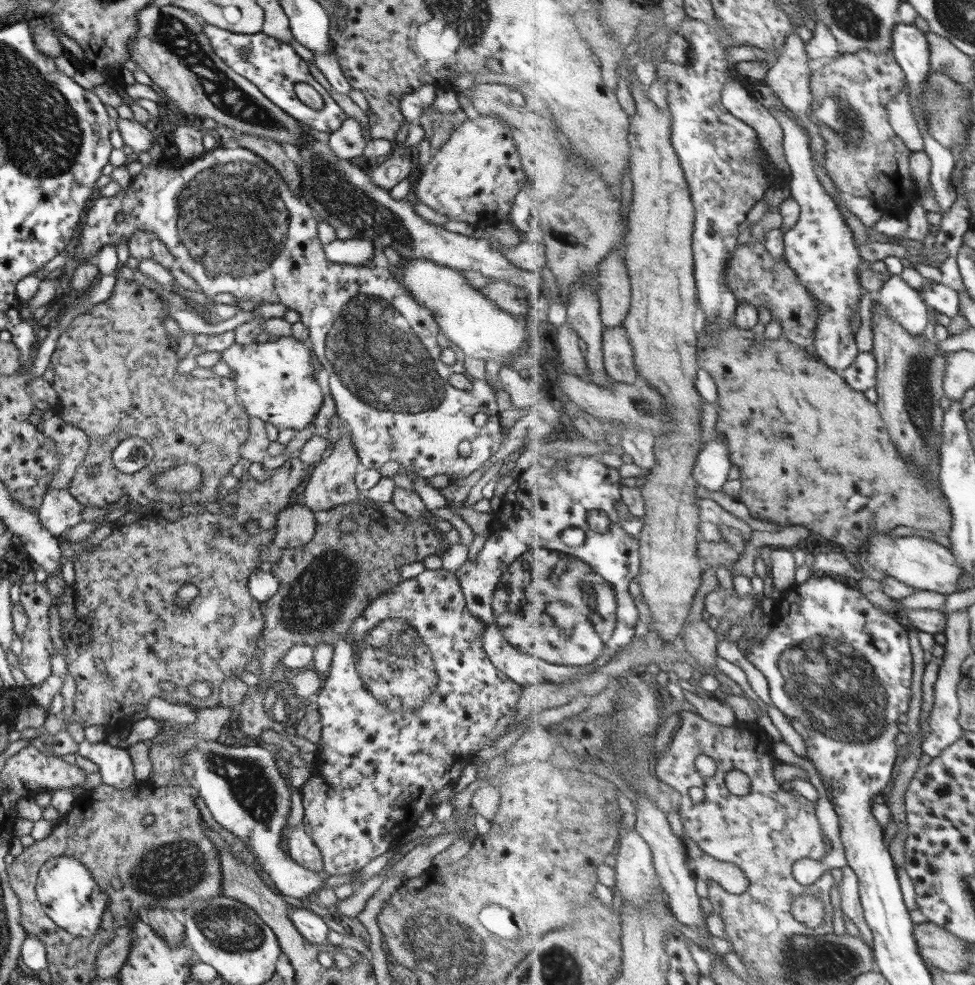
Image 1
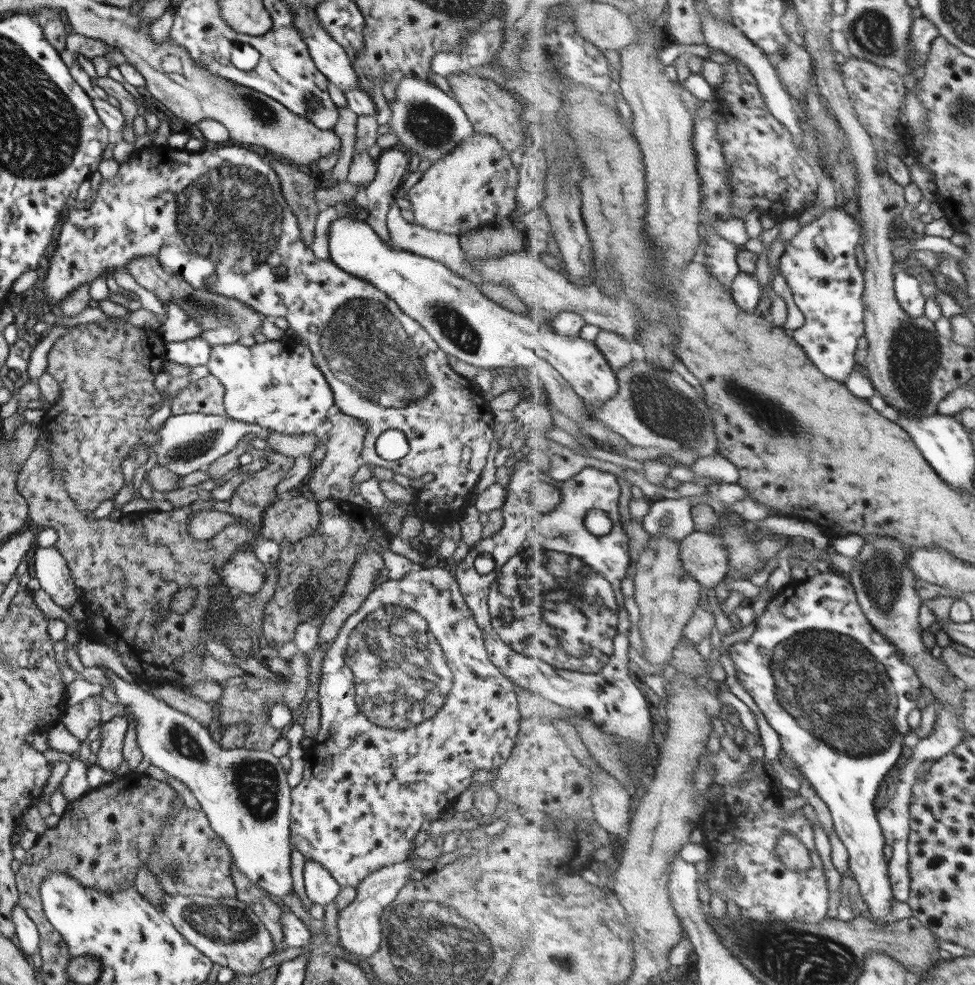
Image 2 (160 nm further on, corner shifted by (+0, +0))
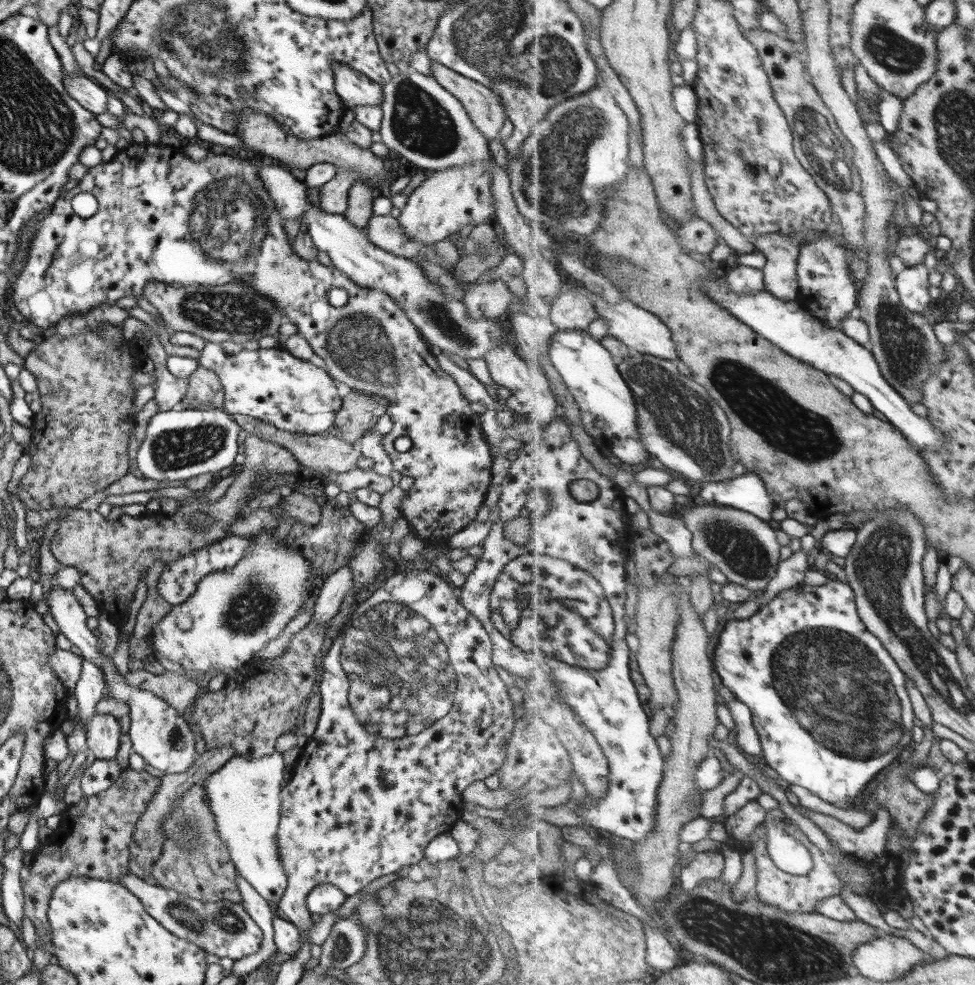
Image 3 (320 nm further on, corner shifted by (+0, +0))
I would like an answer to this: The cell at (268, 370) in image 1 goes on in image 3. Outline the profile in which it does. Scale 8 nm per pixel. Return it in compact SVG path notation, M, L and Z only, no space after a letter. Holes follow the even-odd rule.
M207 342L199 352L198 364L213 371L220 380L223 389L223 410L231 414L243 414L259 420L278 430L301 435L325 434L333 427L335 413L341 408L342 399L337 395L337 389L332 378L323 370L316 368L309 361L294 358L284 348L241 350L238 354L225 354L219 343Z

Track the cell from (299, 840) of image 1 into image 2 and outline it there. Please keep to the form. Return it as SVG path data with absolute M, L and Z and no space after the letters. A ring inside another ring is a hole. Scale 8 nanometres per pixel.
M305 860L302 869L305 896L311 905L329 904L337 896L339 885L335 879L314 860Z

